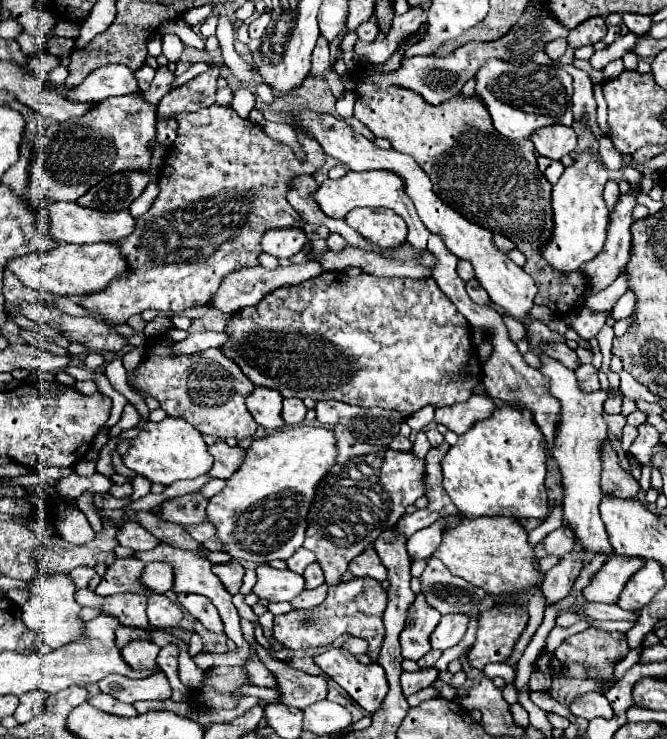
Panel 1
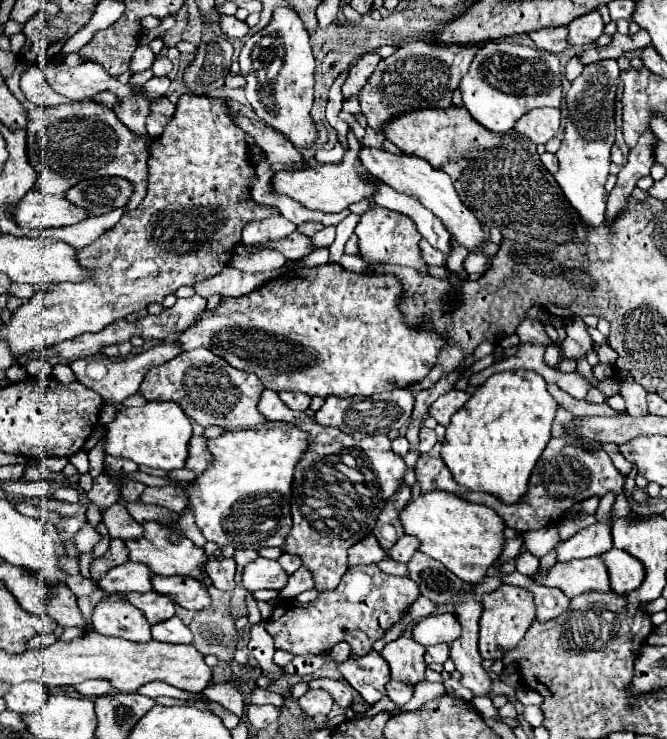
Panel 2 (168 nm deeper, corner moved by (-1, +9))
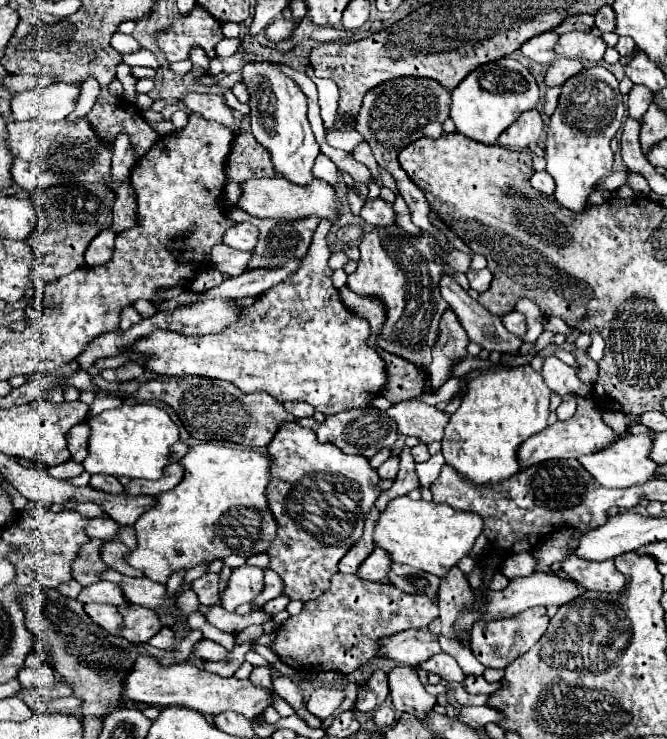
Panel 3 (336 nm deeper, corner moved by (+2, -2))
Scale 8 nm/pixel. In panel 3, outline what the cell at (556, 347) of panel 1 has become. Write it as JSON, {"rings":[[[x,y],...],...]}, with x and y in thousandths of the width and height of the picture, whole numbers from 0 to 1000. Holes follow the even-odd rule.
{"rings":[[[763,422],[763,425],[757,425],[757,428],[751,428],[751,436],[754,436],[754,441],[763,447],[763,449],[769,449],[772,455],[784,455],[787,452],[787,447],[790,447],[790,438],[787,438],[787,428],[784,425],[778,425],[778,422]]]}

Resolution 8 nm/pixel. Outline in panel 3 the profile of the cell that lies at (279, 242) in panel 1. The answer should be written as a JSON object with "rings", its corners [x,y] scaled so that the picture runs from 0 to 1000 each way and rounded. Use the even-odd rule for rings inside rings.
{"rings":[[[361,300],[361,303],[352,303],[346,306],[337,317],[334,317],[334,330],[352,336],[352,338],[364,338],[364,341],[373,341],[382,336],[388,325],[388,314],[379,303],[373,300]]]}

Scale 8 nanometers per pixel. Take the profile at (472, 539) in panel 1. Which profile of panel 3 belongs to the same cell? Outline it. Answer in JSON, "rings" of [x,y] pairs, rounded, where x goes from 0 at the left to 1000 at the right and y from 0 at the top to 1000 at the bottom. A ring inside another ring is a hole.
{"rings":[[[598,671],[589,674],[562,704],[559,736],[574,742],[586,752],[586,760],[613,763],[661,782],[676,766],[706,747],[721,717],[724,704],[709,693],[685,693],[670,682],[637,677],[622,679],[613,671]]]}

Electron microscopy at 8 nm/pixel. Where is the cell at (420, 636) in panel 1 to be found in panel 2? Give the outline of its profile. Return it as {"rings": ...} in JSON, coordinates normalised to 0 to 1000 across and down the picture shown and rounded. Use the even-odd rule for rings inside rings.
{"rings":[[[600,862],[588,870],[579,870],[570,886],[582,894],[591,919],[624,927],[636,922],[636,881],[639,878],[627,873],[618,862]]]}

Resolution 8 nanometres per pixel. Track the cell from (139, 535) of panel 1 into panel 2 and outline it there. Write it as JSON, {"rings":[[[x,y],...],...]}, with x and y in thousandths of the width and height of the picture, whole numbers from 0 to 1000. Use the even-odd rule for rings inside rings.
{"rings":[[[171,681],[165,689],[159,689],[153,694],[153,705],[168,729],[177,727],[177,729],[195,732],[195,729],[213,727],[213,710],[198,702],[189,683],[183,683],[183,681]]]}

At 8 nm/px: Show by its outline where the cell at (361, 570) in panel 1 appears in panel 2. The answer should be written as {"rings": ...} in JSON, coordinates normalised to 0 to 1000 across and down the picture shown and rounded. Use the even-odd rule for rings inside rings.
{"rings":[[[552,724],[549,729],[537,732],[537,737],[525,740],[522,748],[522,765],[555,765],[555,762],[570,762],[576,756],[576,743],[567,737],[561,724]]]}

